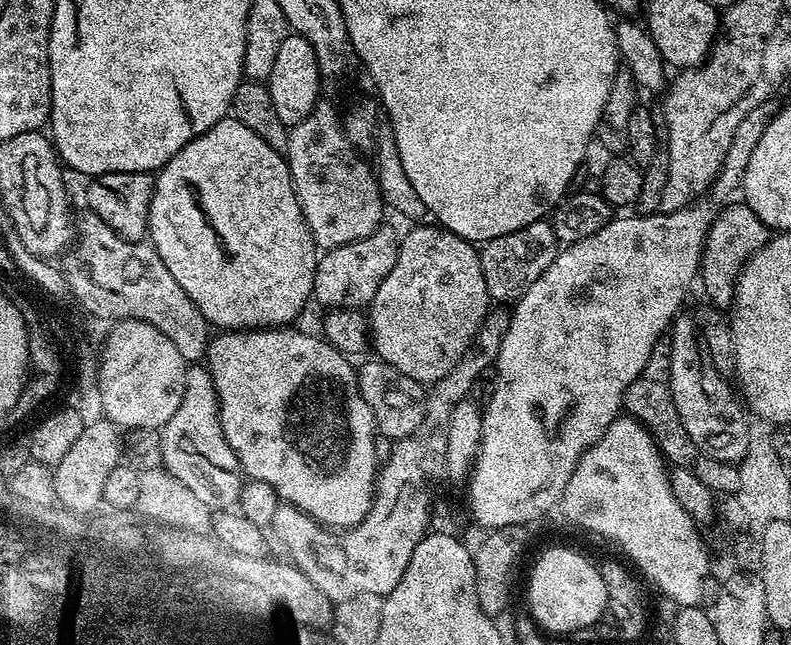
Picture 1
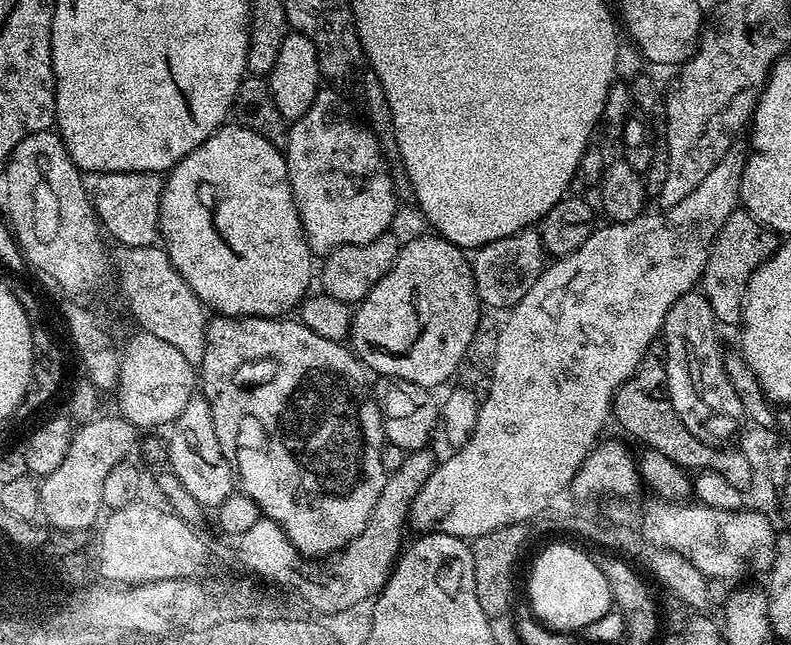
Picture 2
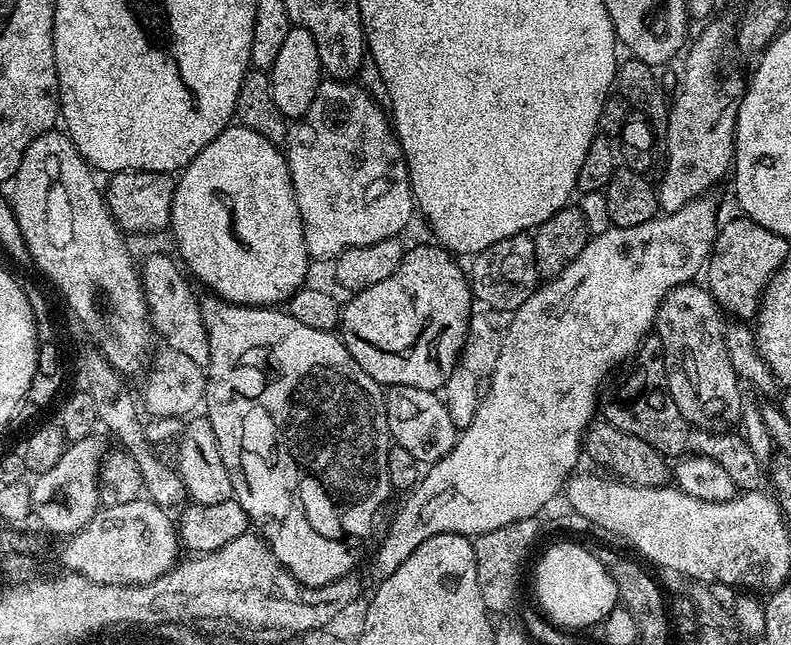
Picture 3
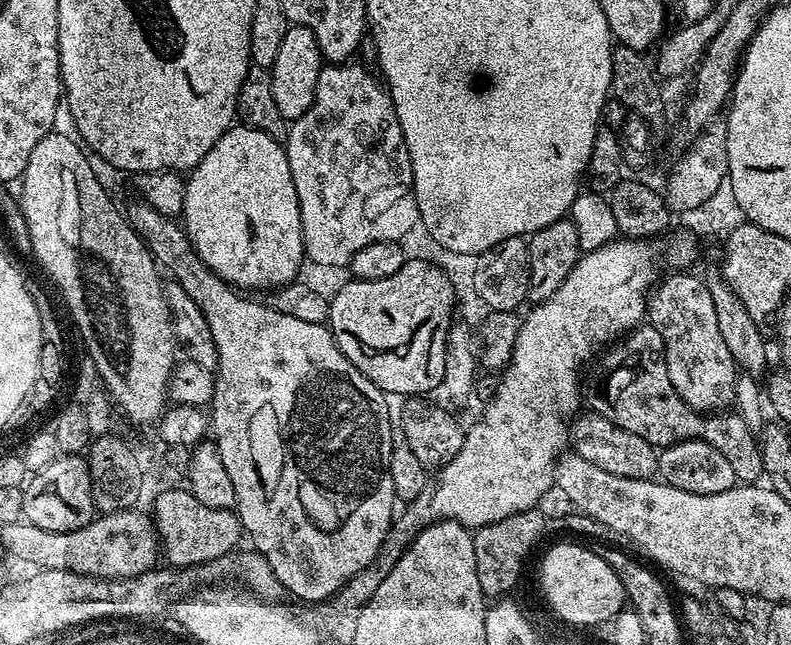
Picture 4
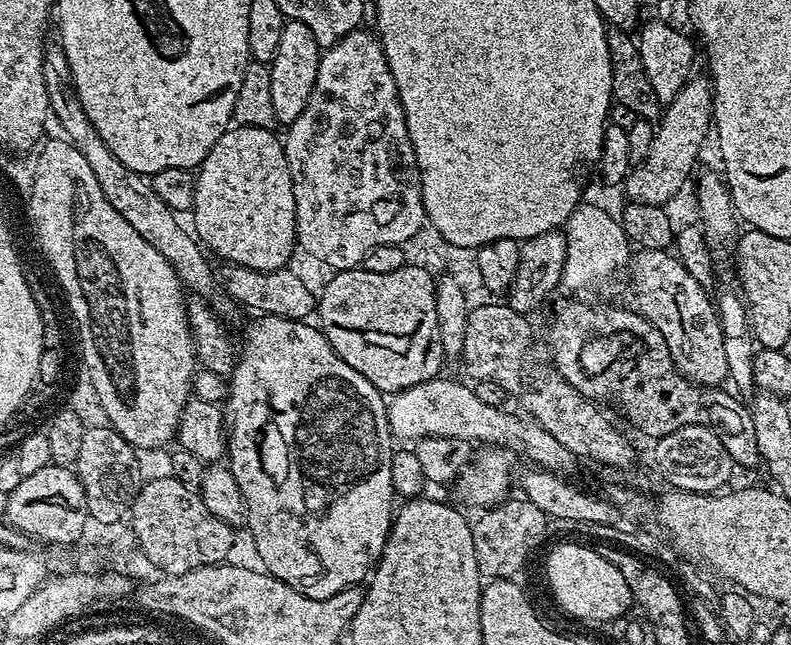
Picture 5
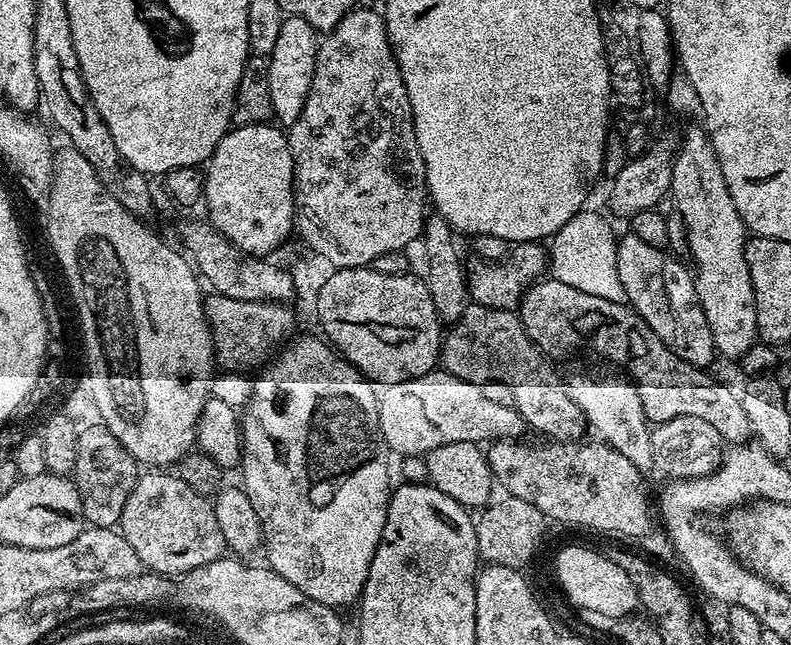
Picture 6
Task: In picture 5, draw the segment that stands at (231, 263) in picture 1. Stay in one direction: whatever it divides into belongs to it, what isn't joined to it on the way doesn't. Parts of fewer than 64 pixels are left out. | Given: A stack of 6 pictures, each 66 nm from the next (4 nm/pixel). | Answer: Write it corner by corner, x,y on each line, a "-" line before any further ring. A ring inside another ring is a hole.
229,127
222,138
214,142
210,154
206,154
194,176
196,189
190,219
196,239
213,257
221,256
221,261
259,272
273,272
285,267
292,251
298,248
294,186
290,182
290,166
286,162
284,145
276,134
267,128

